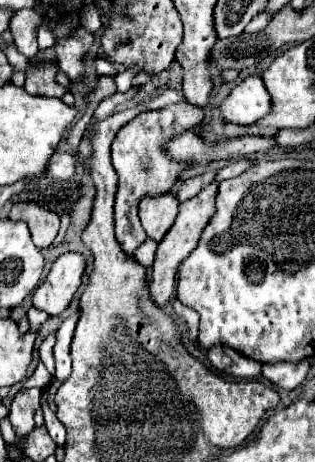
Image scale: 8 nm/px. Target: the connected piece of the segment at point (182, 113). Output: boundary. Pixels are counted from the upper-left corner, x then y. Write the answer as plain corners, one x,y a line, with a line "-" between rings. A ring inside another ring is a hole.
188,102
170,104
162,110
148,110
138,114
132,122
120,128
112,142
112,164
118,172
118,192
116,192
116,204
114,204
114,218
116,218
116,240
122,246
124,254
134,258
134,250
148,238
140,218
138,218
138,202
146,194
146,190
156,190
156,194
170,192
174,182
178,180
178,174
184,170
176,162
172,162
166,156
164,144
180,134
182,130
194,130
198,132
200,120
204,118
202,108
192,106

